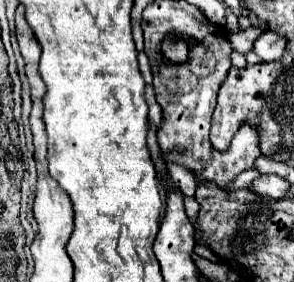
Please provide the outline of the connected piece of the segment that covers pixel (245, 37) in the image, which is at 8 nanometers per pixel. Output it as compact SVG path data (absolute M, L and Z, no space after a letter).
M251 26L238 32L229 32L229 42L234 51L243 55L253 49L253 43L257 37L267 28Z

